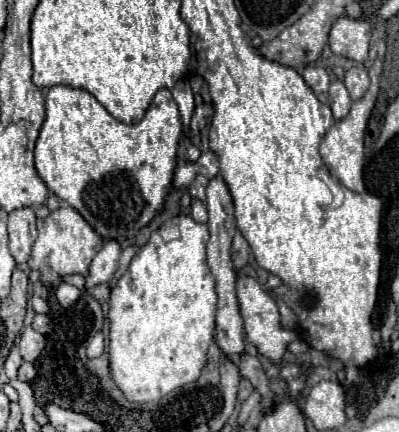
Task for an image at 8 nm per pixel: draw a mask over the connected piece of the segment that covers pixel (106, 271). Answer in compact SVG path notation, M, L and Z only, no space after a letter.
M111 239L103 245L103 249L95 255L95 259L91 261L91 267L89 267L89 277L87 277L87 283L85 287L91 289L99 283L107 283L115 269L117 269L117 263L119 263L119 255L121 255L121 243L117 239Z

